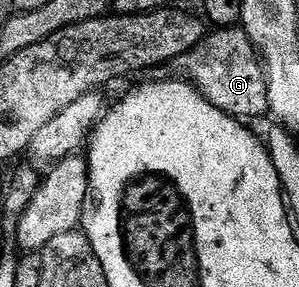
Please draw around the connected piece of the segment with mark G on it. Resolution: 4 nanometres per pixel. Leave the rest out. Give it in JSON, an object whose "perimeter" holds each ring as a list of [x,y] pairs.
{"perimeter":[[[233,26],[209,31],[194,50],[178,57],[174,64],[175,67],[184,68],[183,75],[195,83],[201,96],[206,97],[215,108],[228,116],[253,122],[259,116],[269,115],[268,79],[264,73],[264,62],[252,45],[252,39],[244,33],[243,27]]]}

